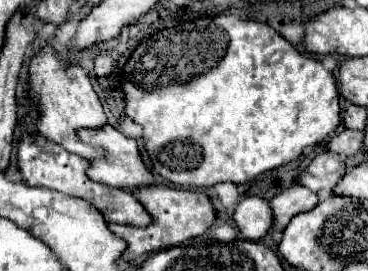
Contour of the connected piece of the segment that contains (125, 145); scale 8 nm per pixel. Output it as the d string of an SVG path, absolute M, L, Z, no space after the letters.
M104 124L102 128L82 128L78 132L78 138L84 144L92 144L92 146L98 146L98 148L104 150L104 156L90 160L90 168L86 168L86 176L90 176L90 180L108 184L112 188L126 188L126 190L146 186L146 184L154 184L154 176L148 172L148 168L144 166L144 162L140 158L136 140L126 138L122 132L118 132L110 124Z

